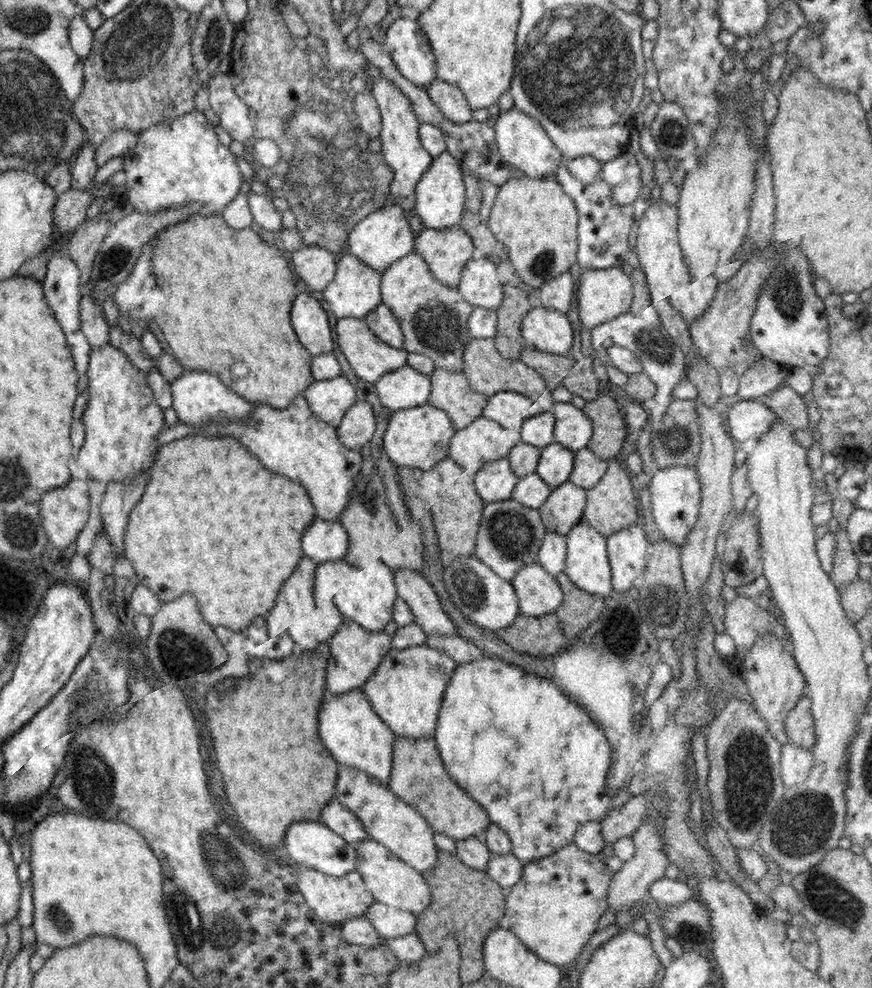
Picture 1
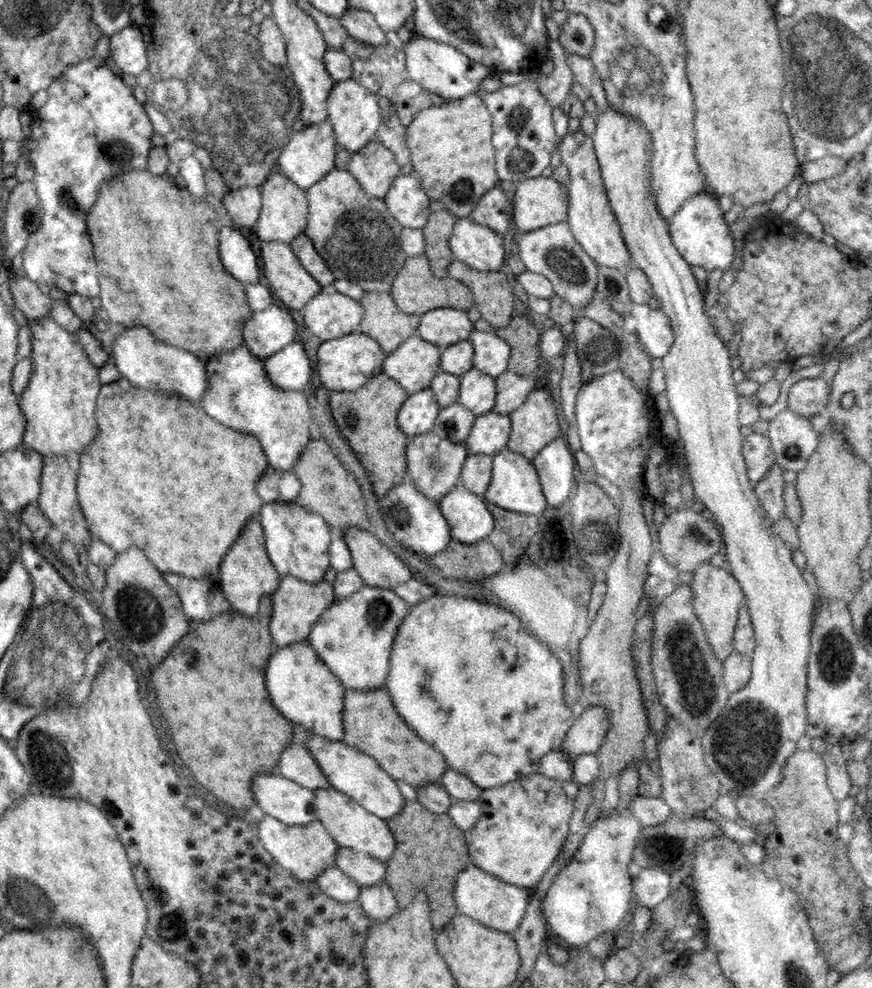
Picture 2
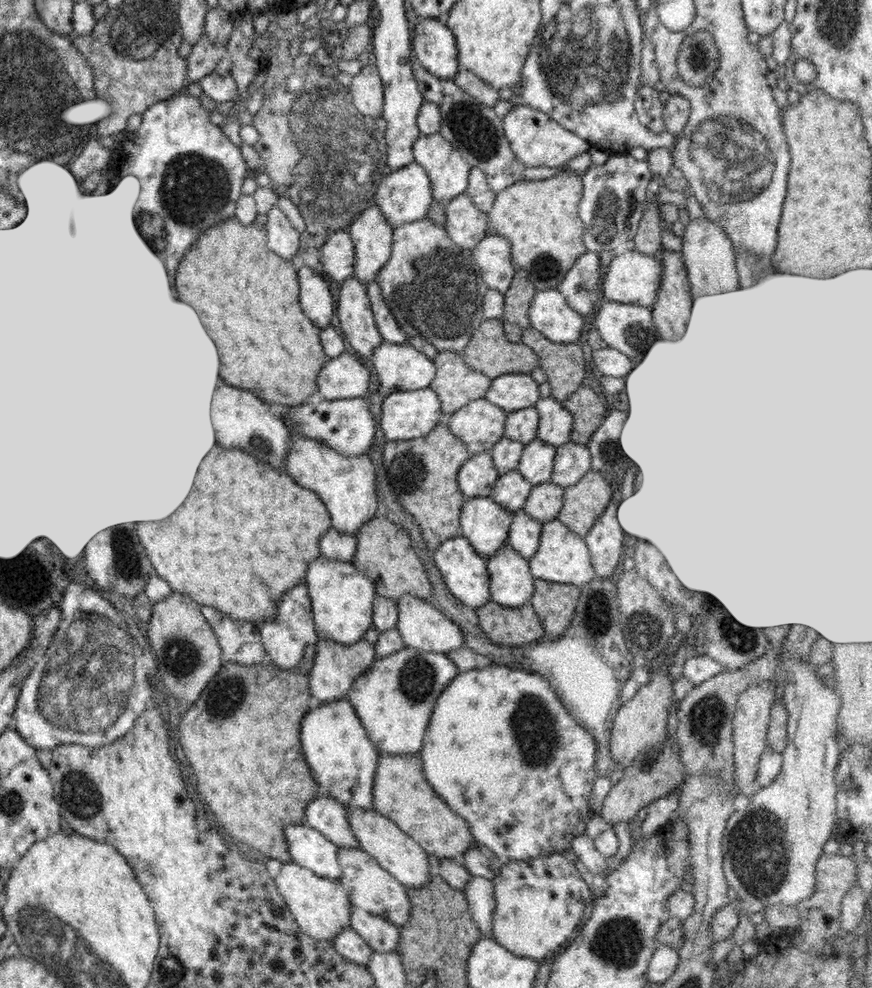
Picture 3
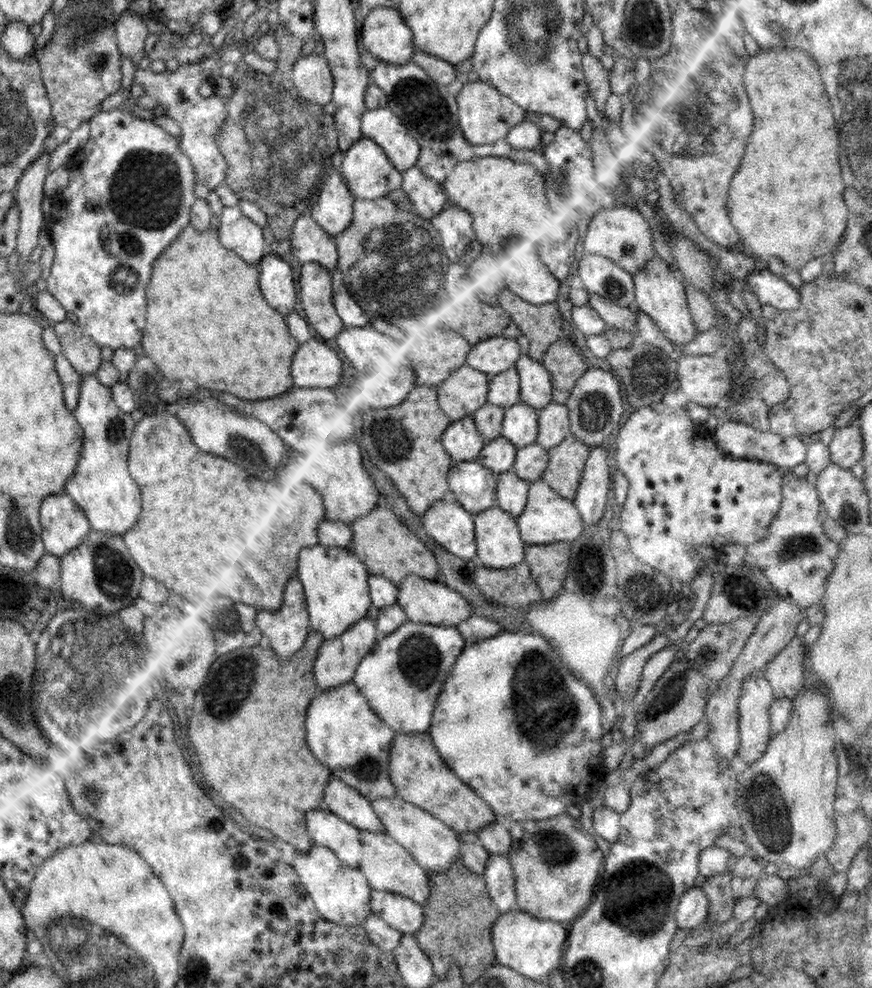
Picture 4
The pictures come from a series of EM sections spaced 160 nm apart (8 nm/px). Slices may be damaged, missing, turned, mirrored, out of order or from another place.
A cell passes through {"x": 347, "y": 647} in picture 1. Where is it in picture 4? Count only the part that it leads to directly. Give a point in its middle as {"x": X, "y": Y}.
{"x": 337, "y": 660}

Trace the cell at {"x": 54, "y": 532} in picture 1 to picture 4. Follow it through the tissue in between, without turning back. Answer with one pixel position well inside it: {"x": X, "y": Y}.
{"x": 64, "y": 526}

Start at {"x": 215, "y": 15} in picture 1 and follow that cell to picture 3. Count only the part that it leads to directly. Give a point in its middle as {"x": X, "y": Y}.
{"x": 203, "y": 60}

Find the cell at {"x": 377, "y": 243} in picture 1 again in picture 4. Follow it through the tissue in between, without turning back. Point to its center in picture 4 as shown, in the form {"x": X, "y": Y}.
{"x": 370, "y": 176}

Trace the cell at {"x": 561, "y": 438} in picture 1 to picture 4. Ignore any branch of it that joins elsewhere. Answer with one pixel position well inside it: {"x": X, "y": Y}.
{"x": 535, "y": 382}

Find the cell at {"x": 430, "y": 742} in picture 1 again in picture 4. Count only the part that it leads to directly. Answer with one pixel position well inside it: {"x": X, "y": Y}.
{"x": 416, "y": 768}

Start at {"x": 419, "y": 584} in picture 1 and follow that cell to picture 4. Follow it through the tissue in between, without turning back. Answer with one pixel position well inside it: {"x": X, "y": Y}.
{"x": 426, "y": 601}

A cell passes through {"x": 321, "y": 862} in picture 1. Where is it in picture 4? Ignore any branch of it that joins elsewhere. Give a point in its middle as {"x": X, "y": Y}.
{"x": 326, "y": 829}

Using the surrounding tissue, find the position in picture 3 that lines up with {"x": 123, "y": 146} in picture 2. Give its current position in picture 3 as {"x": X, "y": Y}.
{"x": 208, "y": 178}

